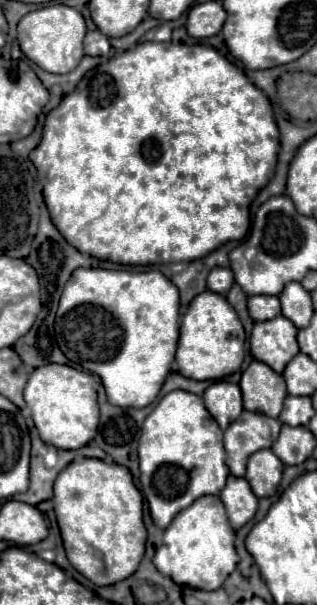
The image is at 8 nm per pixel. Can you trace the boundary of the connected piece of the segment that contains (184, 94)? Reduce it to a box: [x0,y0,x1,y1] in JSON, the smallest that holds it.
[29,43,279,265]

